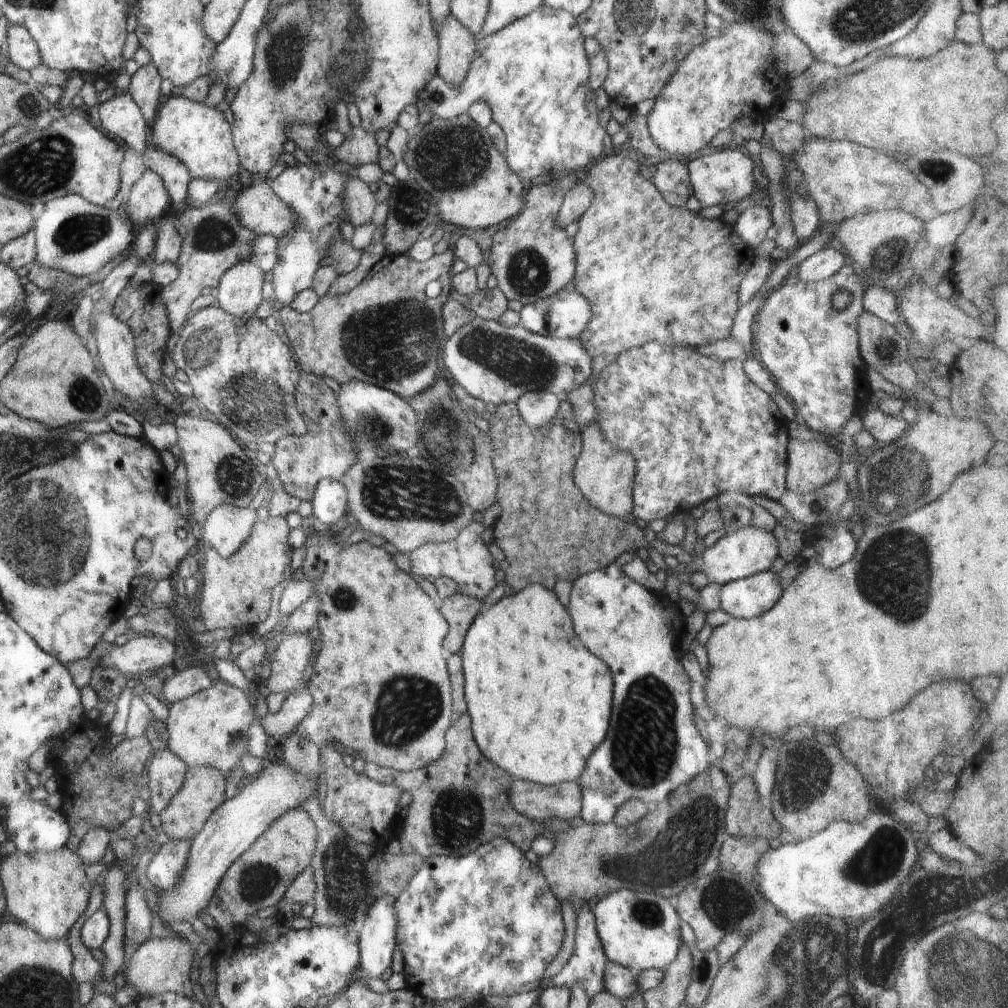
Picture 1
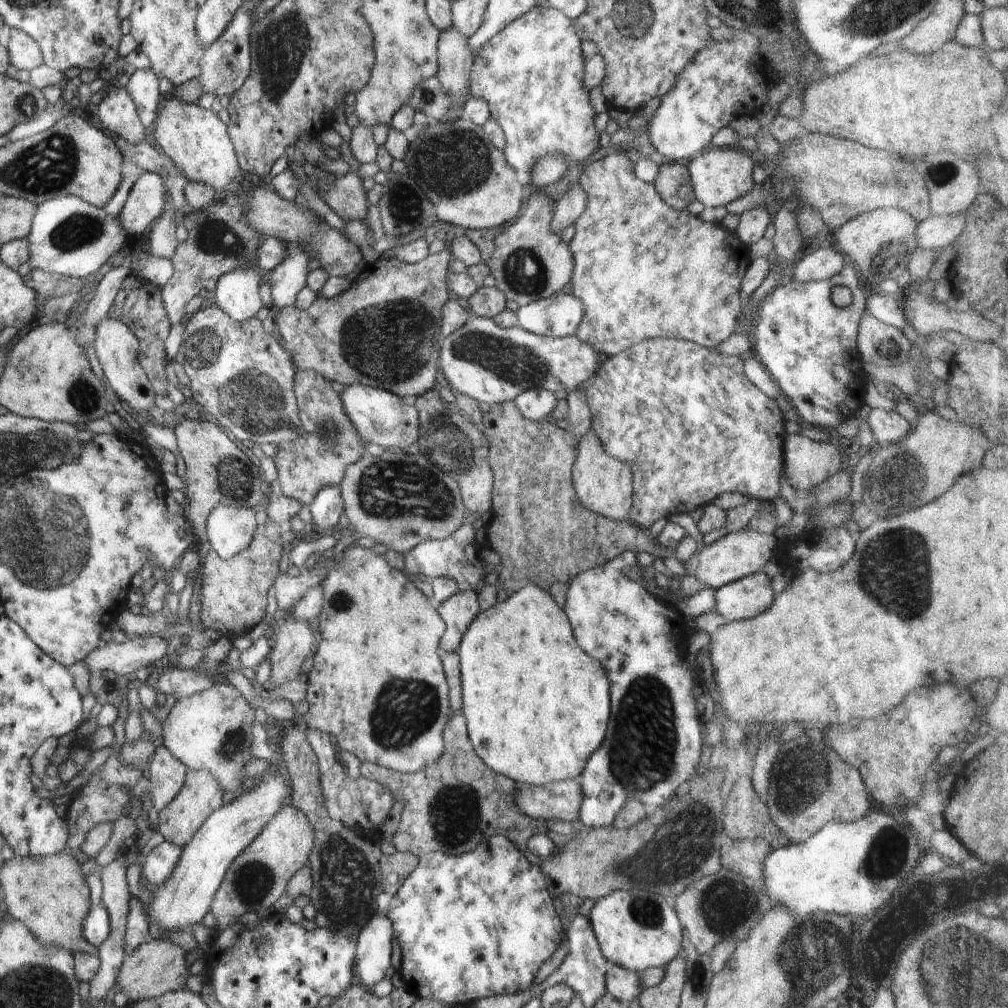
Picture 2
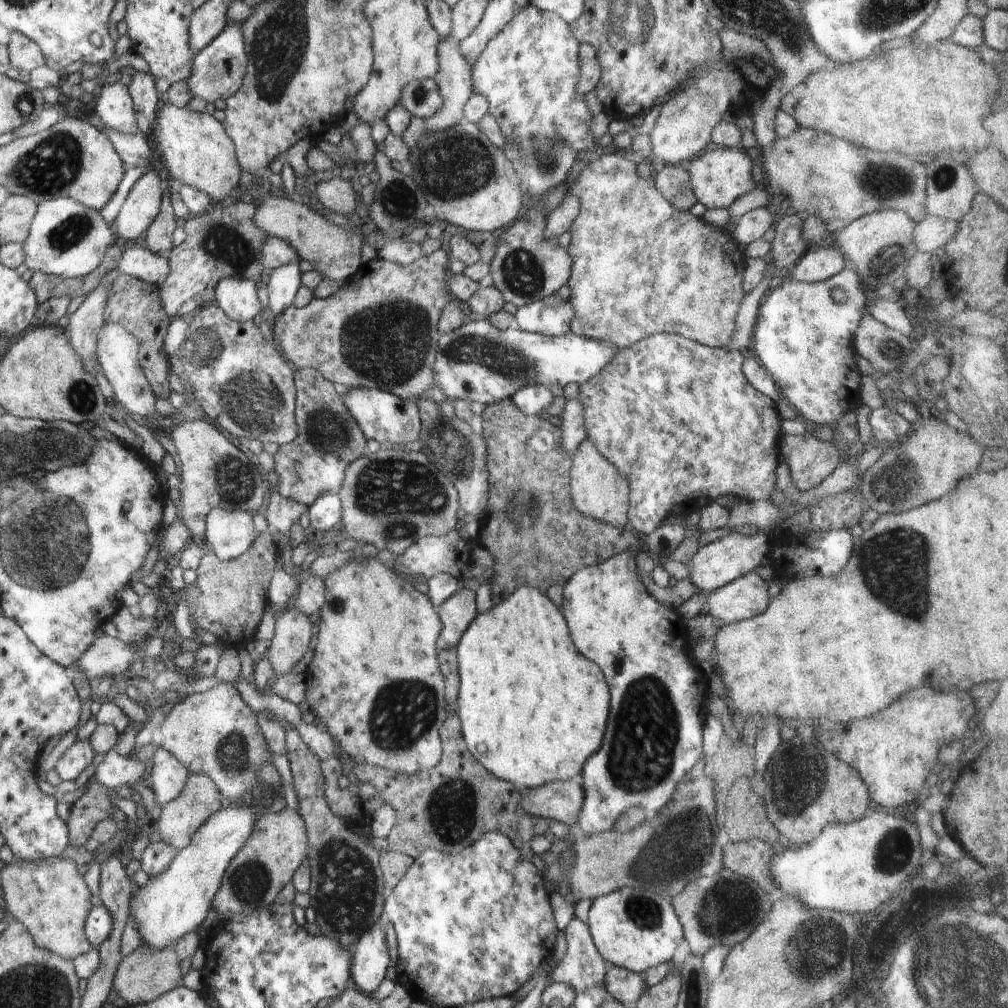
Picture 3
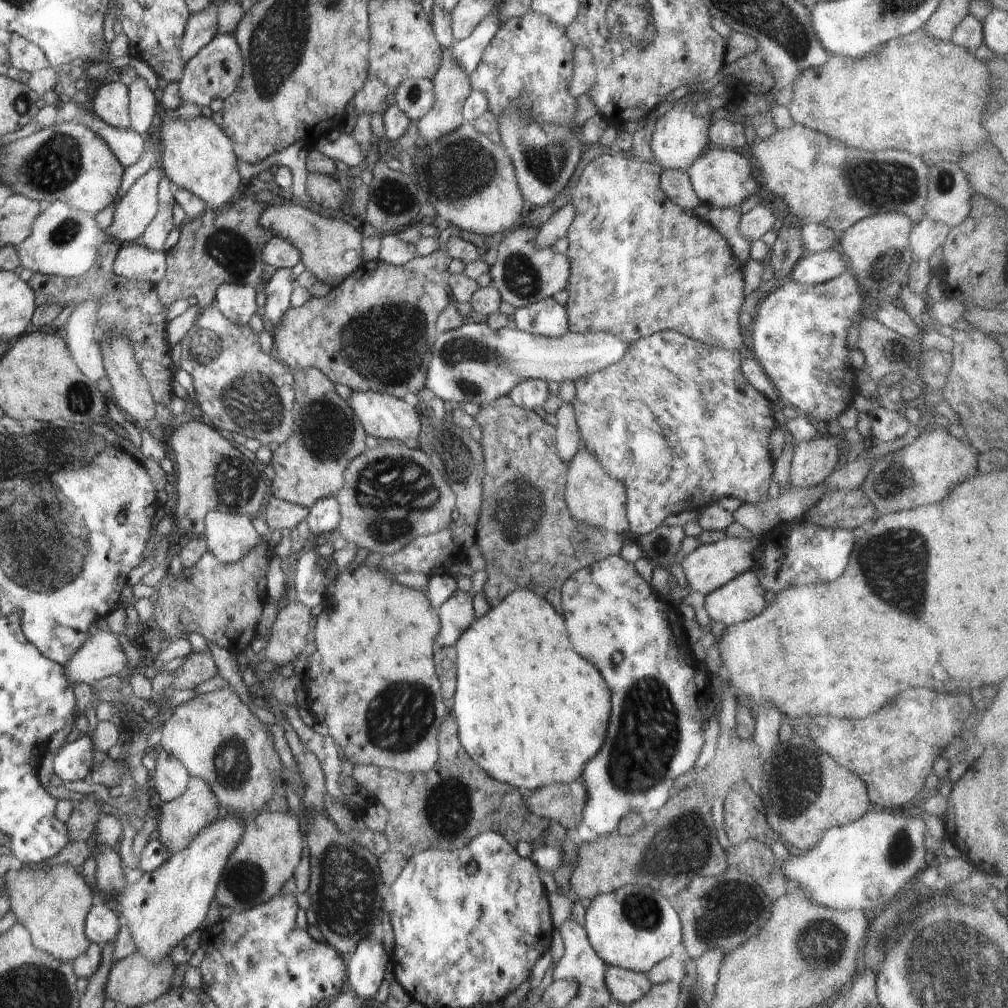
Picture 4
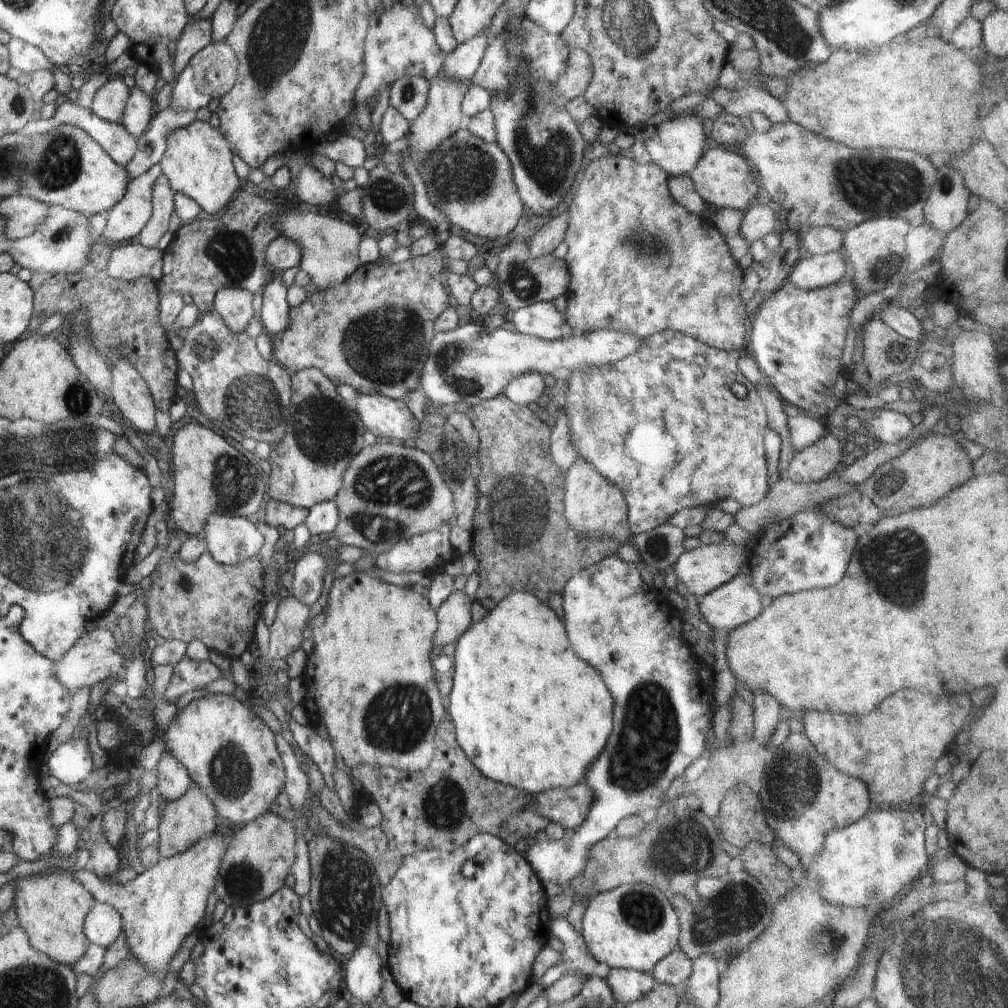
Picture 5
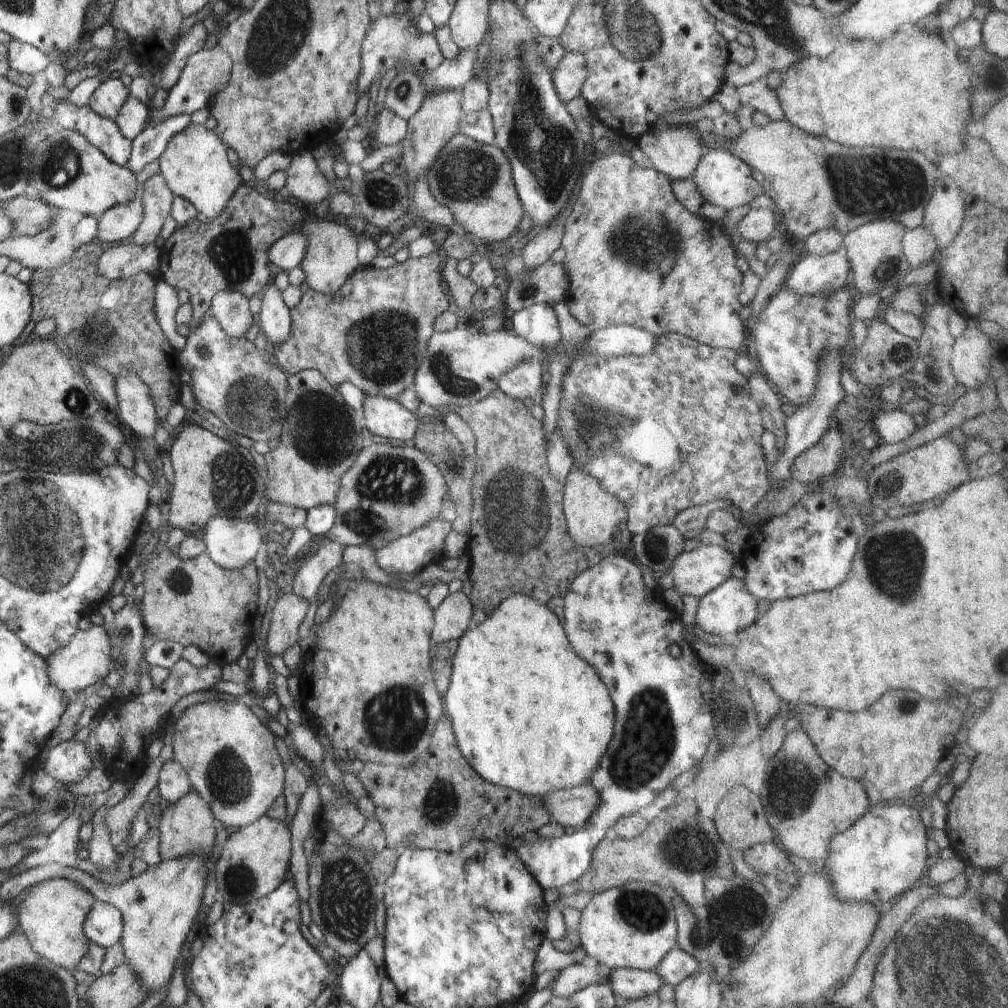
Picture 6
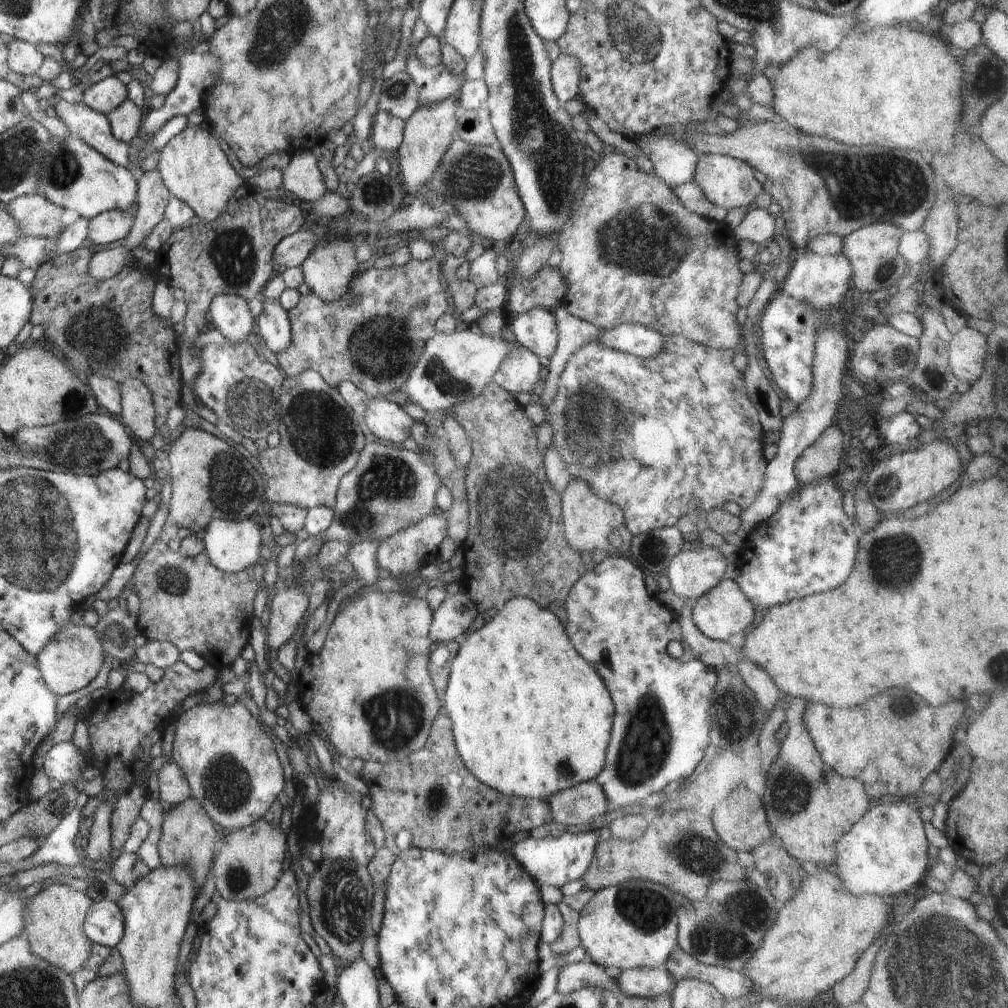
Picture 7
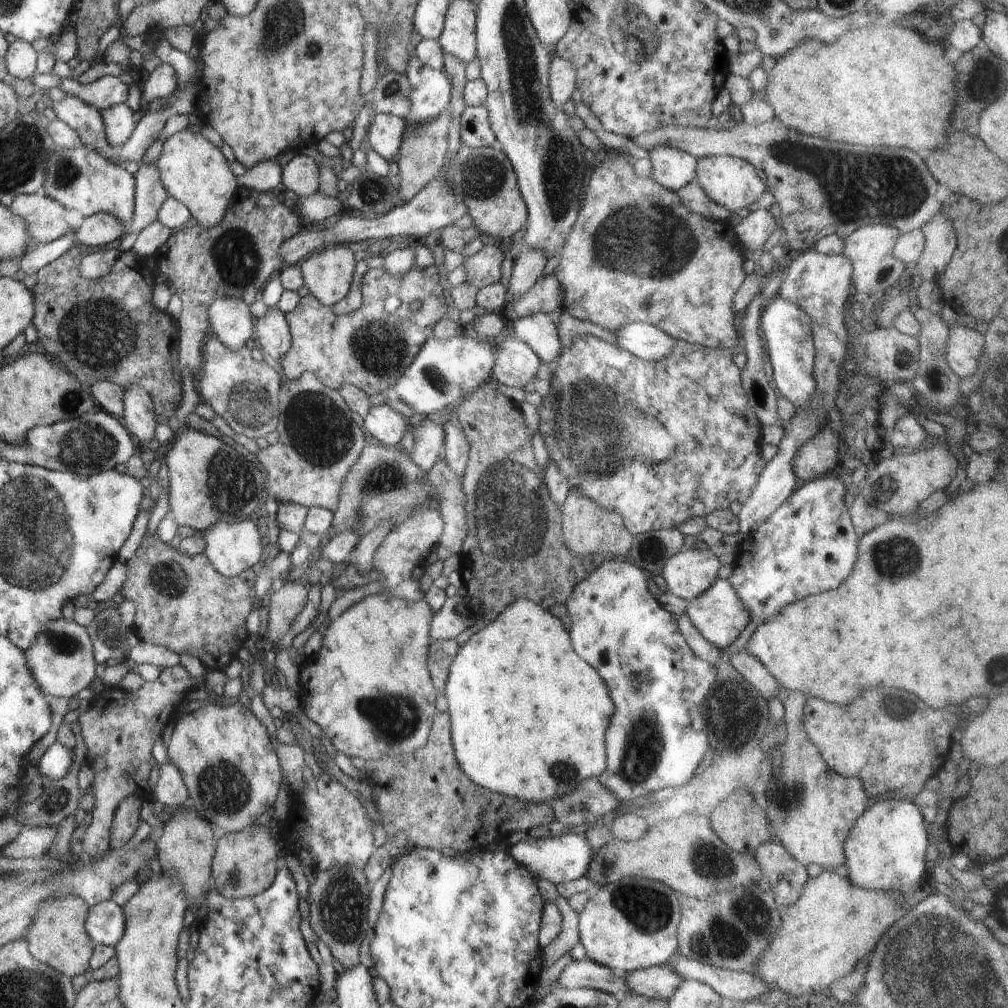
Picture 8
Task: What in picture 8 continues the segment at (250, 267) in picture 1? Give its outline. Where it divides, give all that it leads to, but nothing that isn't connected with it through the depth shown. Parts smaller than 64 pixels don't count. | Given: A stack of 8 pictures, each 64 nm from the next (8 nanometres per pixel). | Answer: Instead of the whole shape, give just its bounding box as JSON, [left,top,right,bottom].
[208,298,255,350]

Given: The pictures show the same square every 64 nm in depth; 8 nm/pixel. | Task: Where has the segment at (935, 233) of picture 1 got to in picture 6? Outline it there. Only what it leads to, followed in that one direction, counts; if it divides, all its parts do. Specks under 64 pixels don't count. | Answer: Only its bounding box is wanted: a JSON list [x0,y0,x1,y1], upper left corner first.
[902,226,938,269]

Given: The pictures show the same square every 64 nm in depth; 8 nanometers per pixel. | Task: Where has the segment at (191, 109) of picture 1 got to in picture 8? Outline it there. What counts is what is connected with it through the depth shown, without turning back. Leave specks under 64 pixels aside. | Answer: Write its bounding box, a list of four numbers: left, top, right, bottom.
[155,129,238,228]

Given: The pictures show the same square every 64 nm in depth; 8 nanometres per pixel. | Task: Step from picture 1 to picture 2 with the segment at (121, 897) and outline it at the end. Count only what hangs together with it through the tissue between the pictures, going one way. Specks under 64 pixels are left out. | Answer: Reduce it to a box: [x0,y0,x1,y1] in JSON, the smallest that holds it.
[86,860,130,1006]

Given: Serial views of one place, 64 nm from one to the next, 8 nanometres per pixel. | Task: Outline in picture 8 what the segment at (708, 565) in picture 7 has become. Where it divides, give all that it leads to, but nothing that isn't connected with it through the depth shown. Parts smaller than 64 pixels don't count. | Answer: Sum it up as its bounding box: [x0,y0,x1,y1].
[660,547,721,602]

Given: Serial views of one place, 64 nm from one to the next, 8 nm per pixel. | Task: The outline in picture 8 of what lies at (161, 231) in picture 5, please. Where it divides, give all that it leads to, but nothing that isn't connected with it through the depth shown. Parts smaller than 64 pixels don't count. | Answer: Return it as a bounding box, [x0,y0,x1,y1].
[115,164,168,253]

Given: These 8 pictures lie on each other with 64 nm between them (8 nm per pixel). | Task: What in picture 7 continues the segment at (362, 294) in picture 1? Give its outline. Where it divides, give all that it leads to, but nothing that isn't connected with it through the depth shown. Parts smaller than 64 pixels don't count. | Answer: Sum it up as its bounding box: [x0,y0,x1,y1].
[277,256,451,399]

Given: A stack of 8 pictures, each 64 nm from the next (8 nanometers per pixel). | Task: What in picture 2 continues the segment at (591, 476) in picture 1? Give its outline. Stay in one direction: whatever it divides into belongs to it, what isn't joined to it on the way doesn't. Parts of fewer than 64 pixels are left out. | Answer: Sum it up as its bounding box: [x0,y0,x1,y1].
[571,429,632,521]

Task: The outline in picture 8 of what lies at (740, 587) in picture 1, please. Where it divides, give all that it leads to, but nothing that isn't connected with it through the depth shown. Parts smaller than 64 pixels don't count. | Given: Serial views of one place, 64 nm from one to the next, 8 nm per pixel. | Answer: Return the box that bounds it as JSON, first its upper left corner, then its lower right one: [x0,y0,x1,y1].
[685,578,752,650]

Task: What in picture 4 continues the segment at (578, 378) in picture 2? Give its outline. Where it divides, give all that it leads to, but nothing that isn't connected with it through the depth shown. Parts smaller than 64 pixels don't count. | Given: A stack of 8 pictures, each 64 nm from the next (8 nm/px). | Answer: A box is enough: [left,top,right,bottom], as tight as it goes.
[426,321,628,405]

